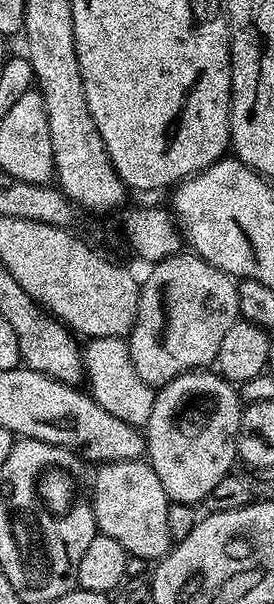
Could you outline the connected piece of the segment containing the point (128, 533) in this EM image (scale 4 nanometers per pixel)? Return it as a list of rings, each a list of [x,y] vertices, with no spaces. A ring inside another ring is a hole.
[[[146,460],[108,461],[95,473],[95,527],[99,533],[117,539],[129,555],[154,563],[171,550],[169,502],[157,471]]]

